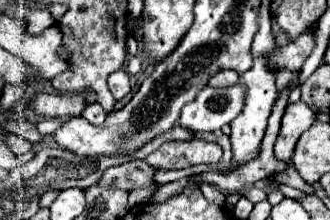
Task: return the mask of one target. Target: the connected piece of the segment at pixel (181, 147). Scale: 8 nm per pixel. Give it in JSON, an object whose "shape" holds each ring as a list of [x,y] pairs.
{"shape":[[[189,139],[189,141],[169,141],[157,151],[147,155],[147,165],[157,169],[187,169],[199,163],[217,163],[223,149],[217,143]]]}

